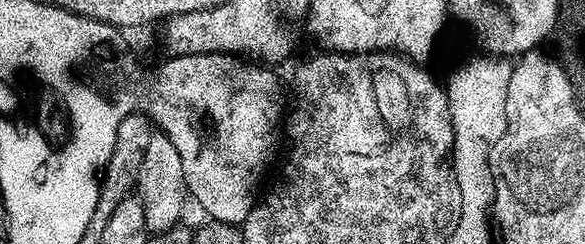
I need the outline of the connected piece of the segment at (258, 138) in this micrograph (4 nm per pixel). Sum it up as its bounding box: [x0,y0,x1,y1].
[178,53,284,224]

